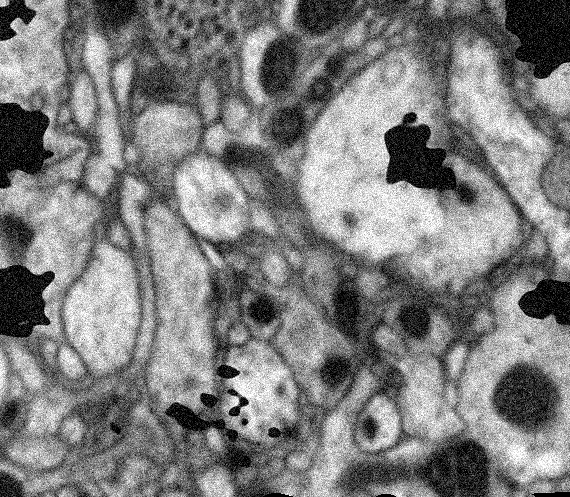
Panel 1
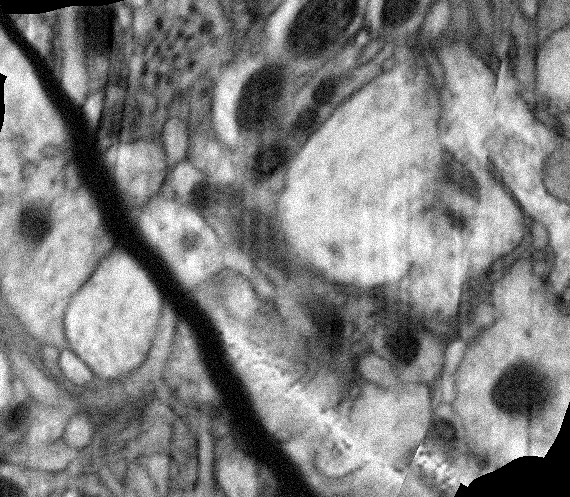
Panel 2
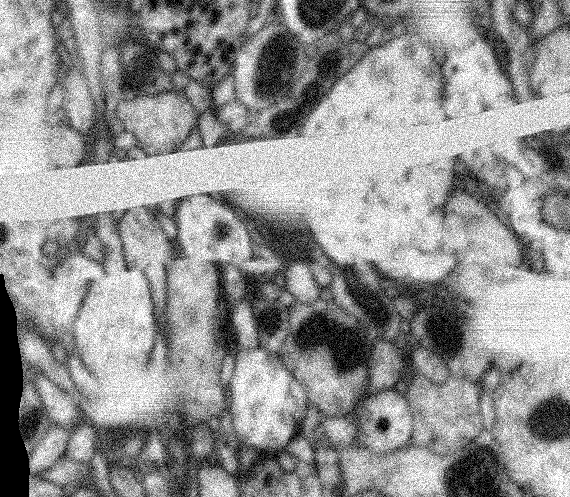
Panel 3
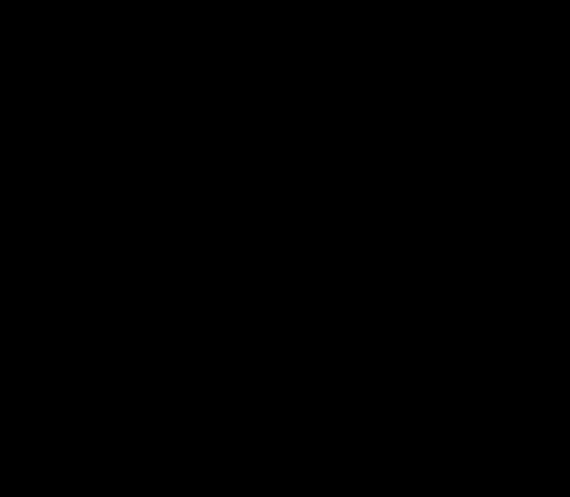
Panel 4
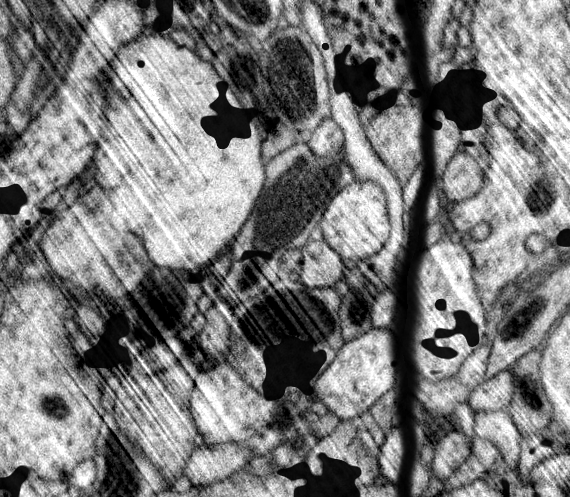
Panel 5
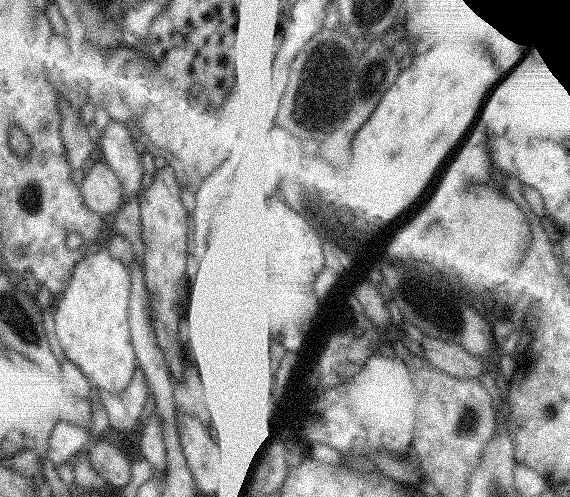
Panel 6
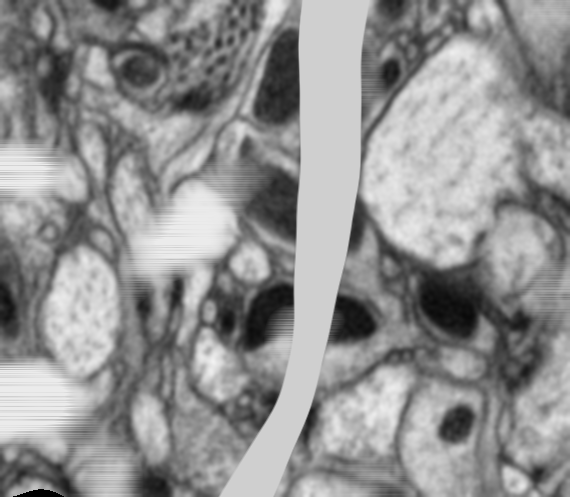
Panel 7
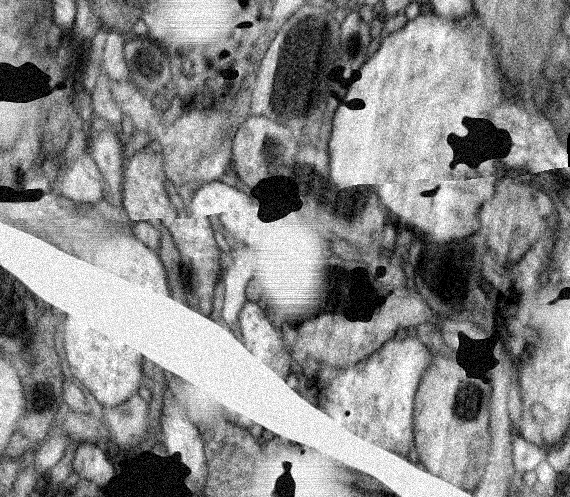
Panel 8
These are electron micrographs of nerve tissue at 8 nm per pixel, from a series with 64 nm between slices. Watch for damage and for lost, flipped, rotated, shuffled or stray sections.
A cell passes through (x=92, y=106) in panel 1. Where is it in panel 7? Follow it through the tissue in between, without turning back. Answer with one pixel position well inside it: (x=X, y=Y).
(x=90, y=143)

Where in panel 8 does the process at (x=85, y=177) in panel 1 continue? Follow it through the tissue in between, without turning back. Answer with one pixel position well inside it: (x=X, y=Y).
(x=82, y=183)

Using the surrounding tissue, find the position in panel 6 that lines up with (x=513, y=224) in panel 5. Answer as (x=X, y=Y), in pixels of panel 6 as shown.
(x=47, y=232)

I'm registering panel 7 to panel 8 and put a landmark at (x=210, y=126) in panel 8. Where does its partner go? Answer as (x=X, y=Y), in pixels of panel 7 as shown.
(x=198, y=123)

